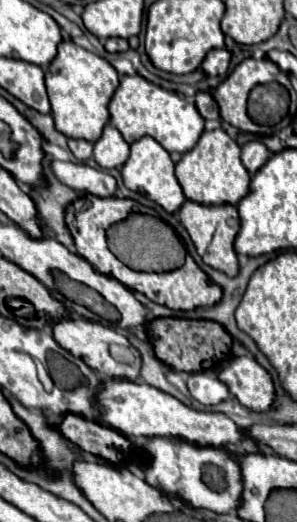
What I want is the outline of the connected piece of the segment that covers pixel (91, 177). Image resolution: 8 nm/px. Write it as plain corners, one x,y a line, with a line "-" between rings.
54,161
52,169
64,185
80,193
90,193
96,197
116,195
116,189
118,189
116,179
104,169
94,169
94,167
88,167
86,163
72,163
72,161

